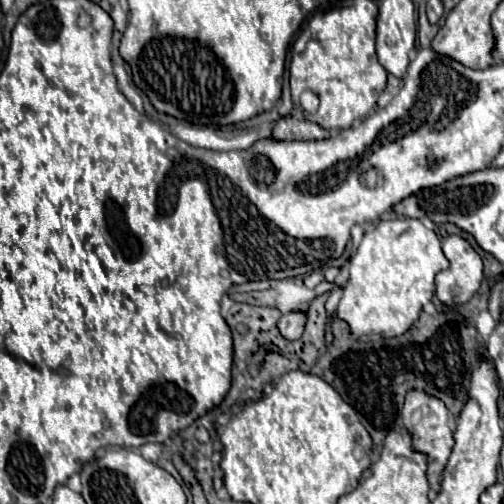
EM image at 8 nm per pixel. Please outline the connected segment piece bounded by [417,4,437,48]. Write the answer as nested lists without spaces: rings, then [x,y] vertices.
[[[421,4],[419,6],[419,32],[417,32],[417,36],[419,36],[419,42],[421,42],[423,48],[427,48],[431,44],[435,32],[437,32],[437,26],[433,26],[433,24],[427,22],[427,16],[425,16],[423,4]]]

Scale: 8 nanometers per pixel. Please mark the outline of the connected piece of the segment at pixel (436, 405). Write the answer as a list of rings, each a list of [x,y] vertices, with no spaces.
[[[411,390],[405,396],[405,406],[403,406],[403,428],[411,434],[411,446],[415,452],[421,452],[427,456],[427,480],[433,492],[439,492],[439,482],[443,468],[449,460],[451,448],[453,448],[453,432],[447,426],[449,412],[441,400],[435,400],[433,396],[427,396],[425,392]]]

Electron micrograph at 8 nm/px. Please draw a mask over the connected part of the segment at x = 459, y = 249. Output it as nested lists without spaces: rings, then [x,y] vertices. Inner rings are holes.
[[[447,236],[443,254],[449,260],[449,268],[435,274],[435,296],[447,308],[465,304],[483,280],[483,262],[461,236]]]

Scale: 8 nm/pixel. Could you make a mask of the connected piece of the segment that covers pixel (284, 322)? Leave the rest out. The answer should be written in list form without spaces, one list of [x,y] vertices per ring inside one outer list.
[[[299,312],[283,314],[277,322],[277,330],[285,340],[299,340],[305,328],[305,316]]]

